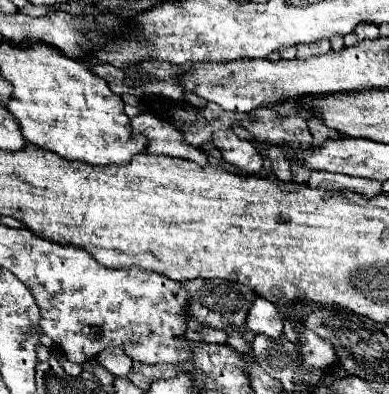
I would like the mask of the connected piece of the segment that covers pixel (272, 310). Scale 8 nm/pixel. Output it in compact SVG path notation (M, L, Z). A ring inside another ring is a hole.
M257 297L251 303L245 327L253 333L263 333L277 339L279 335L283 335L283 315L273 303Z

